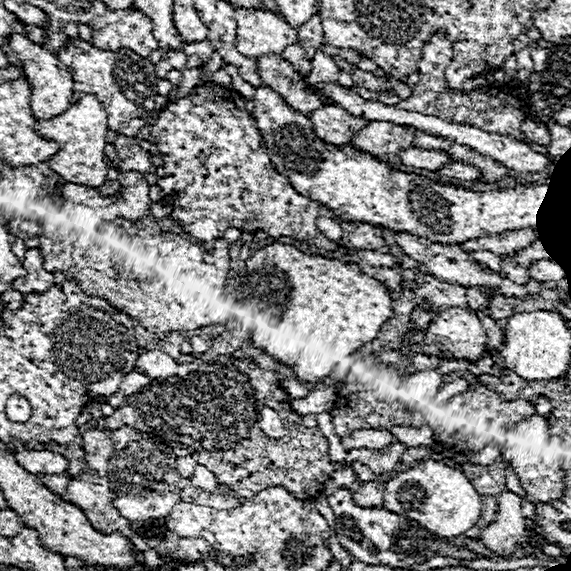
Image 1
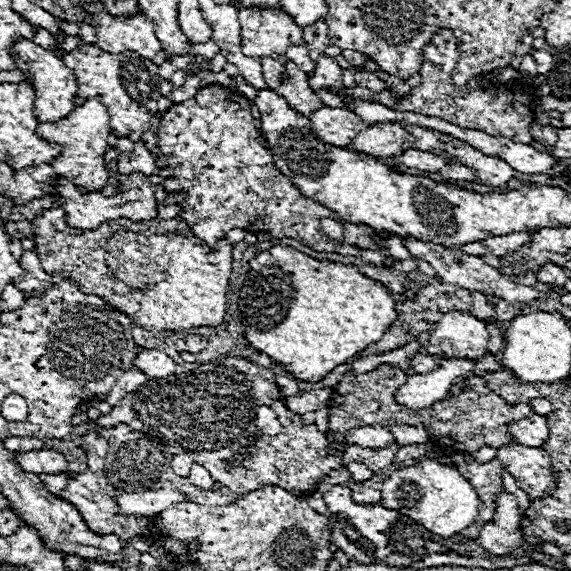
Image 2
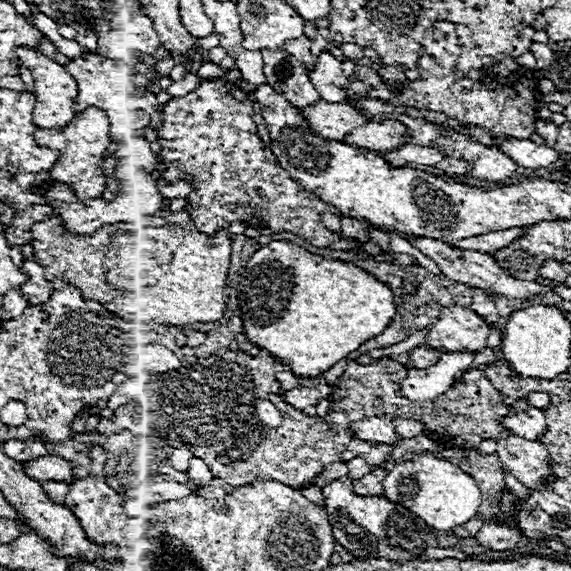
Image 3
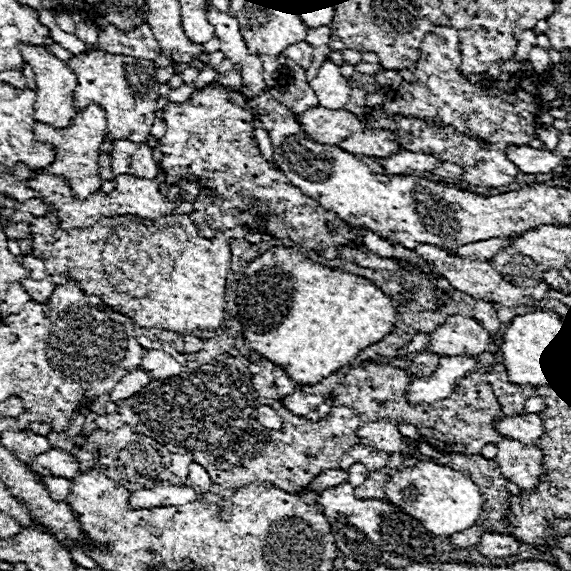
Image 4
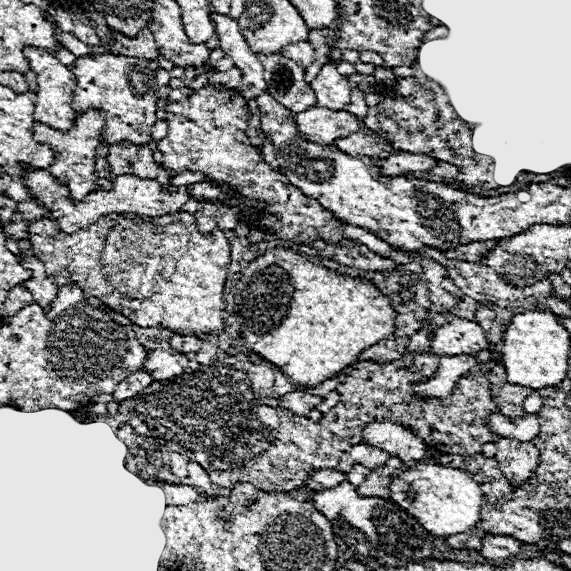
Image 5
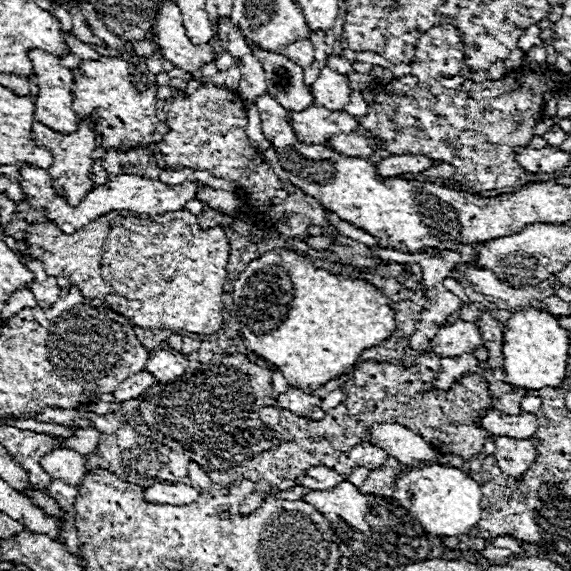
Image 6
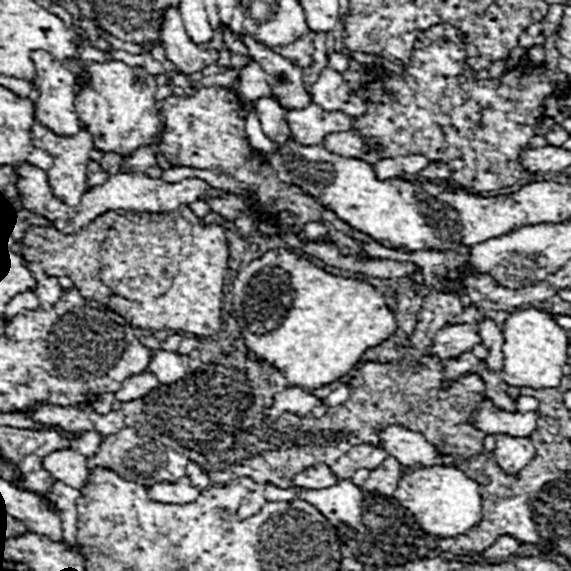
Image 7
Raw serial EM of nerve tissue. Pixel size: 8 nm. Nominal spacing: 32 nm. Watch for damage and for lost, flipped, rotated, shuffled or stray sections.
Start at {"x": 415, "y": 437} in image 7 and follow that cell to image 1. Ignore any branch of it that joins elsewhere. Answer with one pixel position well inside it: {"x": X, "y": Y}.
{"x": 361, "y": 438}

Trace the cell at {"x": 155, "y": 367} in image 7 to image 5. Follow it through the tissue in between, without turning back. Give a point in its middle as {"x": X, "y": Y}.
{"x": 162, "y": 366}

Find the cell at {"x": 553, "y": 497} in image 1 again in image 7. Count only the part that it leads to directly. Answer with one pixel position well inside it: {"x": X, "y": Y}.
{"x": 513, "y": 455}

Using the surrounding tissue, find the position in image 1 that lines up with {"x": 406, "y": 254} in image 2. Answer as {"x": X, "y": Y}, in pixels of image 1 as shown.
{"x": 402, "y": 253}

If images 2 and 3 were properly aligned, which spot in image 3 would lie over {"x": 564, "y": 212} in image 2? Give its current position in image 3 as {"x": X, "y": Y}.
{"x": 564, "y": 206}

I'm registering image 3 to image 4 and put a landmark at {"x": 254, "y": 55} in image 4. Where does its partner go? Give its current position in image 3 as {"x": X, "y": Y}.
{"x": 254, "y": 49}

